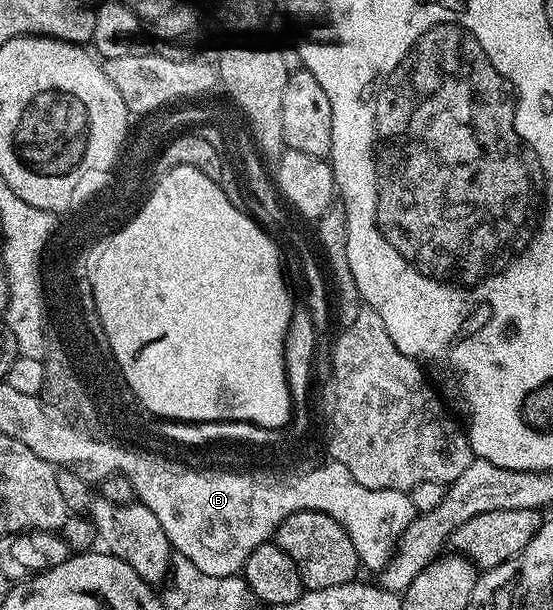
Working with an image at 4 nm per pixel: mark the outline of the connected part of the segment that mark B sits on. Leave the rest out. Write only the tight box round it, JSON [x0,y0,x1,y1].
[34,437,416,577]

